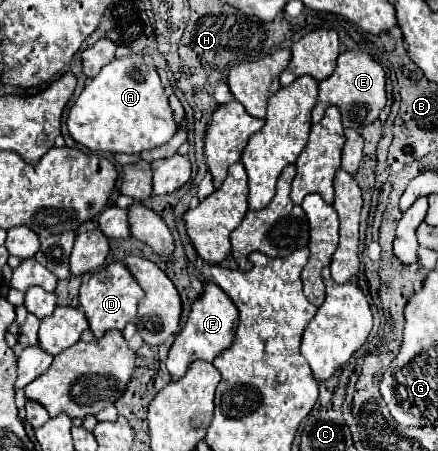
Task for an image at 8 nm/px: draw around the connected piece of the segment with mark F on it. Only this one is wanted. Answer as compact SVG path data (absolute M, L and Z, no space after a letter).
M207 282L205 292L199 296L199 300L193 304L191 314L187 318L185 328L177 334L169 356L167 356L167 370L173 376L173 380L179 380L181 374L185 374L195 360L205 360L213 362L223 350L227 350L237 334L237 322L239 322L239 310L237 306L229 300L229 296L215 284Z

